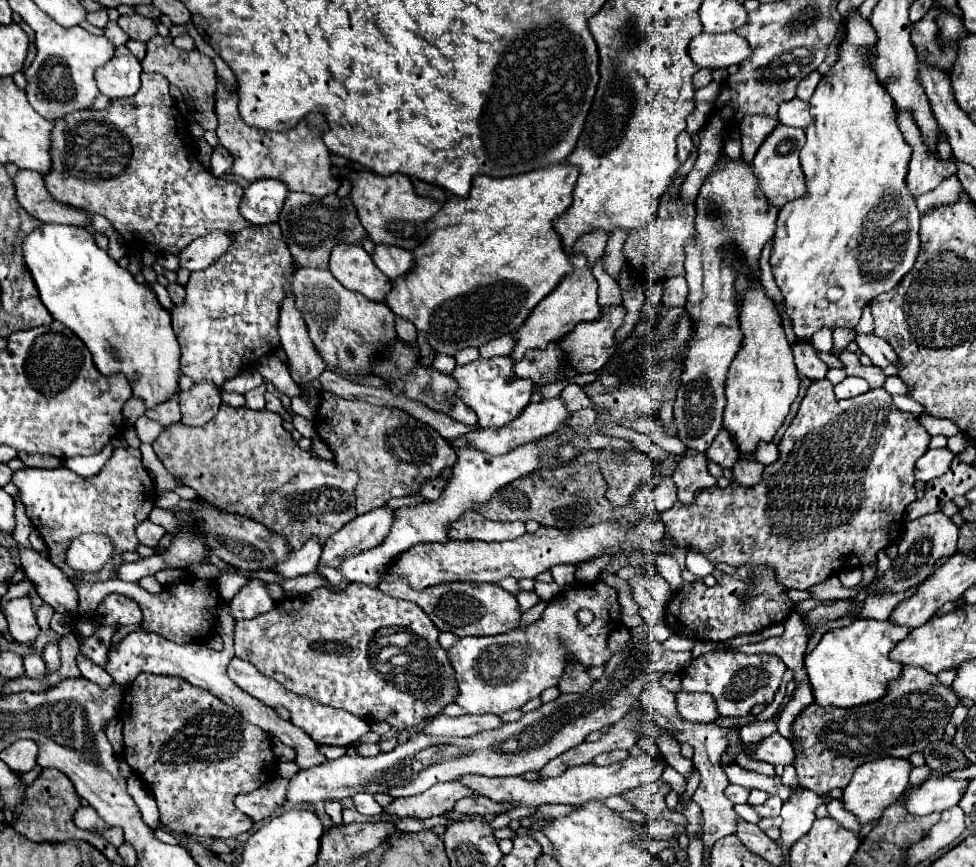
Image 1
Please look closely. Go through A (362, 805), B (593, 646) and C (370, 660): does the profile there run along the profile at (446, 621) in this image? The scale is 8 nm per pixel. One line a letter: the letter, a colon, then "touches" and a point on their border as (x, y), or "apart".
A: apart
B: touches (490, 635)
C: touches (412, 603)

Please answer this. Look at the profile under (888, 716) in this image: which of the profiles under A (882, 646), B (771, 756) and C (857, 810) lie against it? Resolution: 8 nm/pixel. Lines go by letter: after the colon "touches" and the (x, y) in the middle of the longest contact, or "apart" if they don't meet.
A: touches (862, 704)
B: touches (795, 752)
C: touches (873, 761)

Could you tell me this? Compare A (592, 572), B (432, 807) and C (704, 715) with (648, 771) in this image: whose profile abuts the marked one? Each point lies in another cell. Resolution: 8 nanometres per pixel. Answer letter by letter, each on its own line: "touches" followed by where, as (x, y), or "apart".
A: apart
B: touches (465, 787)
C: apart

